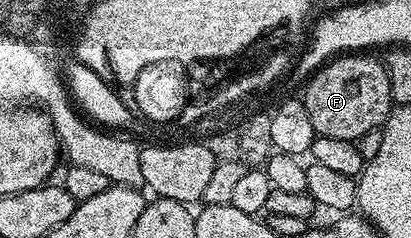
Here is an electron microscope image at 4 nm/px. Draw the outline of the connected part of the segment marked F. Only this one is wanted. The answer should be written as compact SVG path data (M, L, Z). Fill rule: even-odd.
M350 52L340 55L332 62L325 63L308 82L304 83L303 101L307 116L311 116L314 135L335 136L339 140L356 140L372 129L381 129L385 118L395 103L391 96L391 80L385 71L384 61L380 57L372 58L369 52Z

